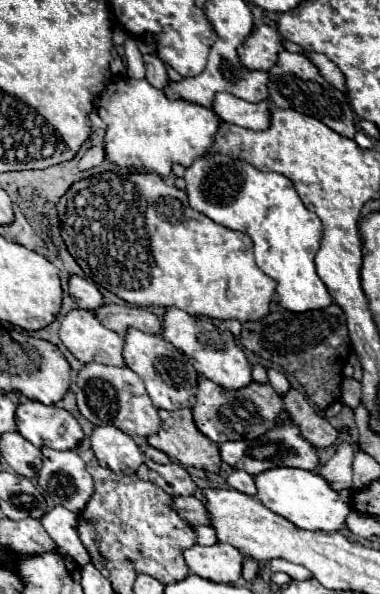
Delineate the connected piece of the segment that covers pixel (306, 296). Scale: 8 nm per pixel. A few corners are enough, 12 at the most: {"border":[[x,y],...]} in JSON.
{"border":[[198,157],[192,209],[252,239],[280,307],[324,309],[322,225],[292,181]]}

